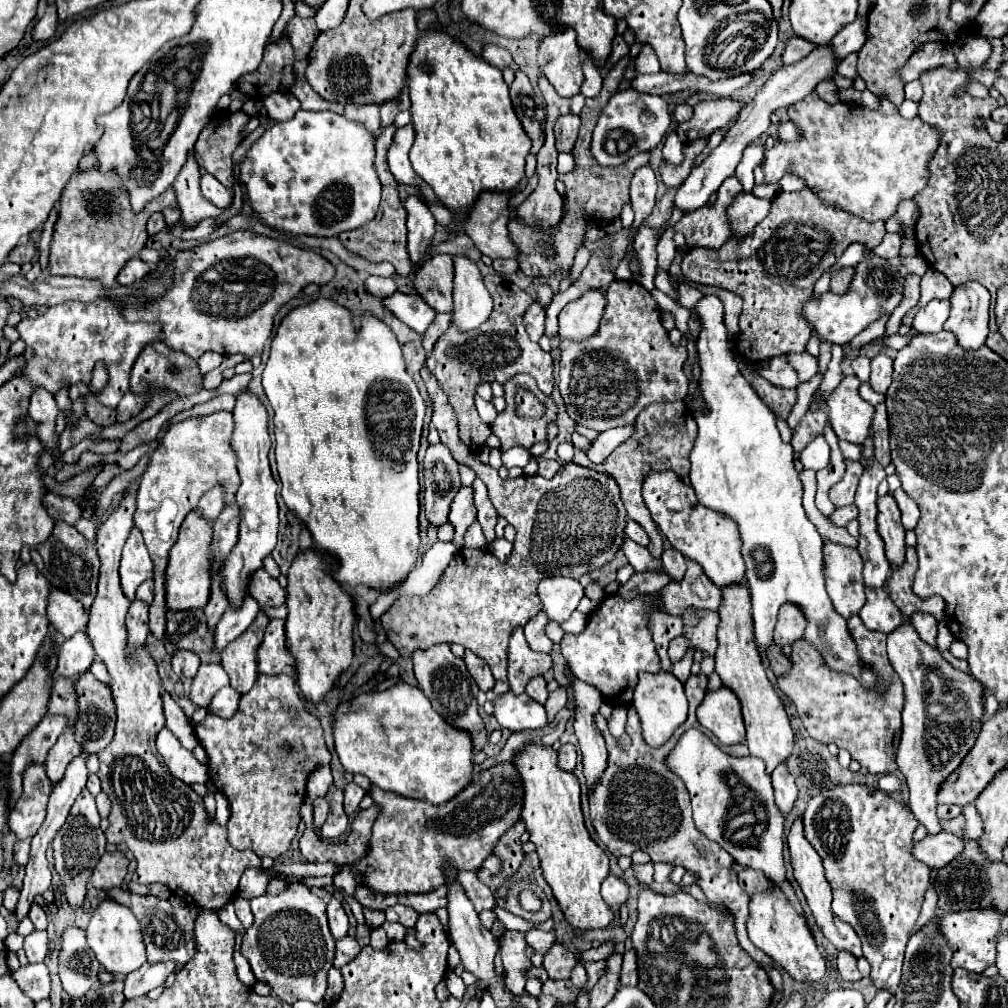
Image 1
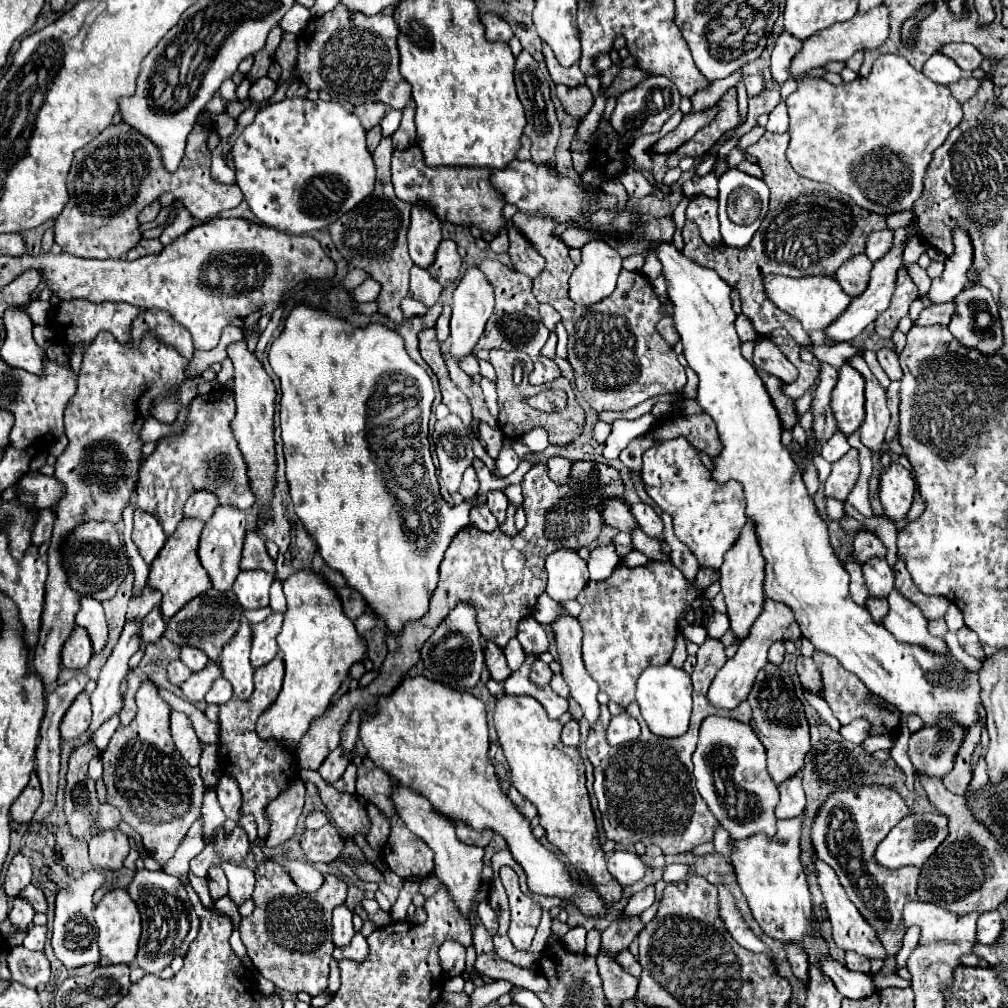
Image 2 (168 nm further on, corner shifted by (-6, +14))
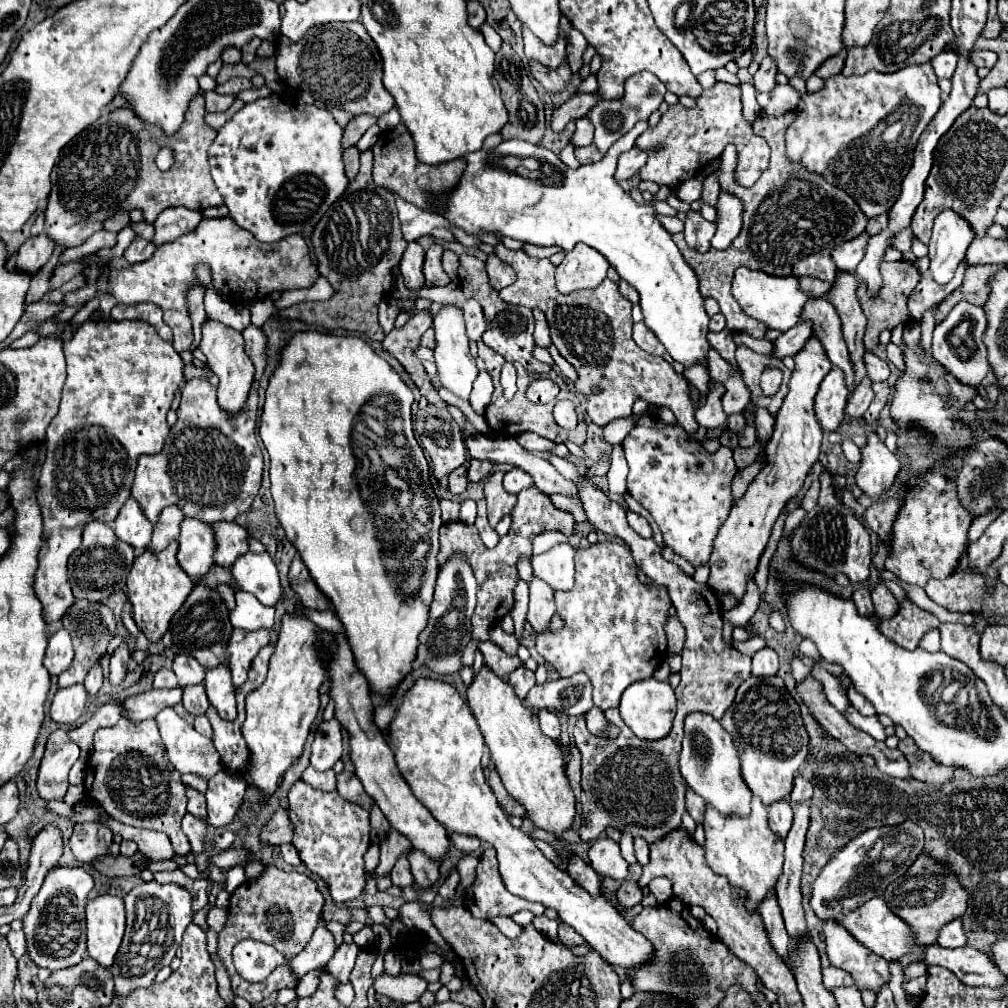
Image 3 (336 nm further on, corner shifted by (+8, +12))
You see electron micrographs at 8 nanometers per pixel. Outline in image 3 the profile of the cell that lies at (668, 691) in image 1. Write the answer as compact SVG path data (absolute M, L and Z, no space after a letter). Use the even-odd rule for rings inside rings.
M654 678L634 682L622 694L620 716L622 716L624 724L642 740L660 740L664 736L668 736L672 730L674 712L676 712L676 698L674 698L674 690L668 682L658 682Z

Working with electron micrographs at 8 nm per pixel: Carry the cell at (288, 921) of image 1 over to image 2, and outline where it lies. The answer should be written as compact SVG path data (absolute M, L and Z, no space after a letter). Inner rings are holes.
M266 860L264 864L260 864L256 868L256 888L252 894L252 900L256 904L254 912L246 918L242 918L240 922L240 936L242 942L248 950L250 960L254 962L254 966L260 970L260 974L268 980L272 980L276 984L278 990L284 992L308 992L310 996L318 996L328 988L328 962L332 958L332 950L334 950L334 942L330 940L330 924L332 924L332 910L342 904L346 900L346 884L344 880L328 874L324 880L324 886L312 894L306 894L304 890L300 890L292 876L284 870L284 866L280 866L274 860Z

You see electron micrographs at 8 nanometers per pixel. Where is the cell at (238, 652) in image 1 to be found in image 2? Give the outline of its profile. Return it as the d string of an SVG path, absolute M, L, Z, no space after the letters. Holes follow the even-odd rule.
M244 622L240 624L238 632L234 638L224 646L222 656L220 656L220 666L224 672L224 678L230 680L234 686L234 694L238 698L248 698L254 684L252 684L252 674L254 668L250 664L250 624Z

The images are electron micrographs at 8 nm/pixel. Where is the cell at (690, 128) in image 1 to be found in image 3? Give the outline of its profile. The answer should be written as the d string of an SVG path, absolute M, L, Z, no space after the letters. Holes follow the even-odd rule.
M632 148L630 152L624 152L620 154L618 158L618 168L616 168L616 174L614 178L616 180L626 180L626 178L632 178L648 160L648 152L640 150L640 148Z

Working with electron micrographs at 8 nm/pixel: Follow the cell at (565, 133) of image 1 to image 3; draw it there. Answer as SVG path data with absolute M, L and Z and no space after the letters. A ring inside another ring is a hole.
M530 62L530 70L534 78L550 92L560 92L570 82L570 68L566 62L562 62L556 70L548 70L548 66L542 66L540 62Z

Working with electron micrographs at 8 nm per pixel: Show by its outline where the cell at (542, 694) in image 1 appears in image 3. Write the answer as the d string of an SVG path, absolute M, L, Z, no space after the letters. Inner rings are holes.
M520 666L520 668L516 668L516 670L510 674L510 684L514 686L516 696L524 700L526 694L528 694L528 690L536 684L534 672L532 672L532 670L526 670L524 666Z

